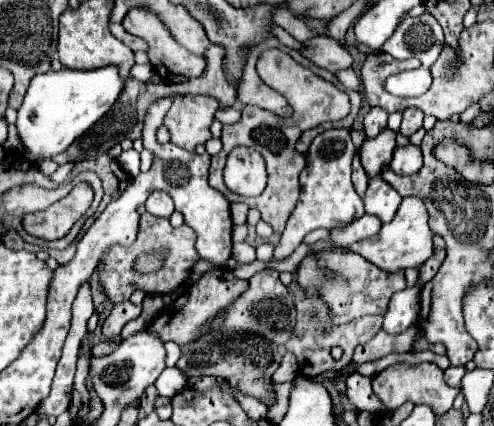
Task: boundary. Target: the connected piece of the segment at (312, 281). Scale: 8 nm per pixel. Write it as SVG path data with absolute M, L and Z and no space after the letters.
M328 250L306 256L298 266L298 282L310 294L320 294L328 302L330 310L334 312L336 324L350 322L364 314L384 314L392 294L406 288L402 270L384 272L374 264L370 264L368 260L364 260L362 256L342 250Z

